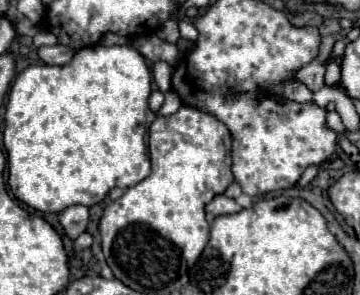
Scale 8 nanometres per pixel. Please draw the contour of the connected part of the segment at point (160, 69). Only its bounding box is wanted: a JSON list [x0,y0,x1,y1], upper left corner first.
[153,62,173,92]

